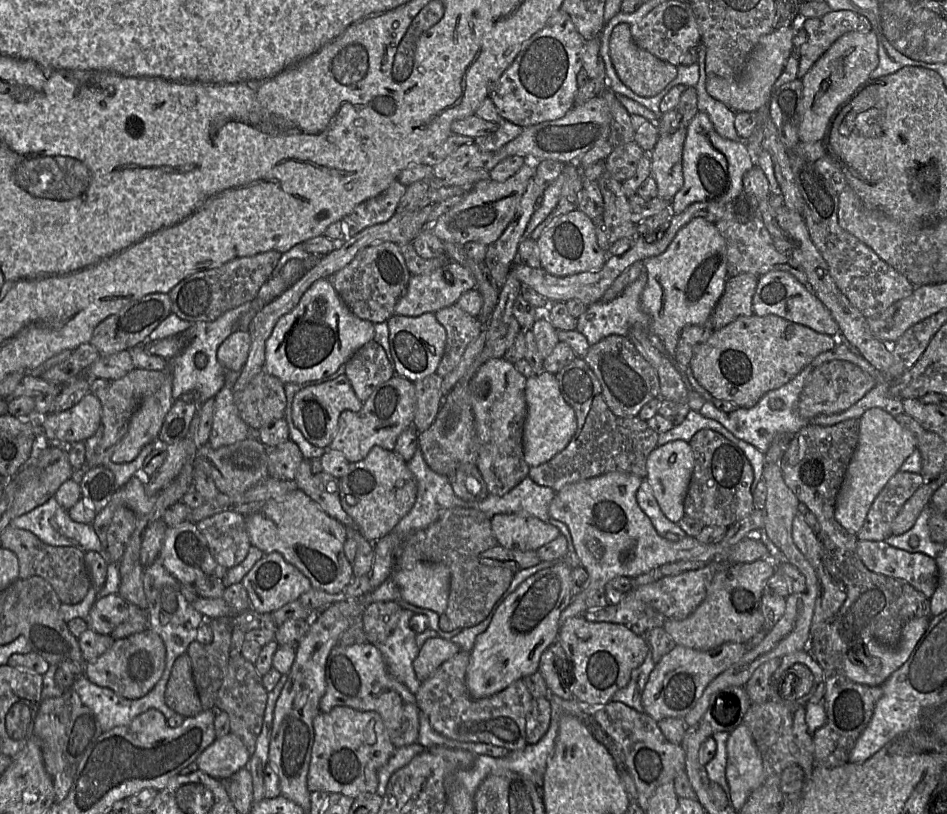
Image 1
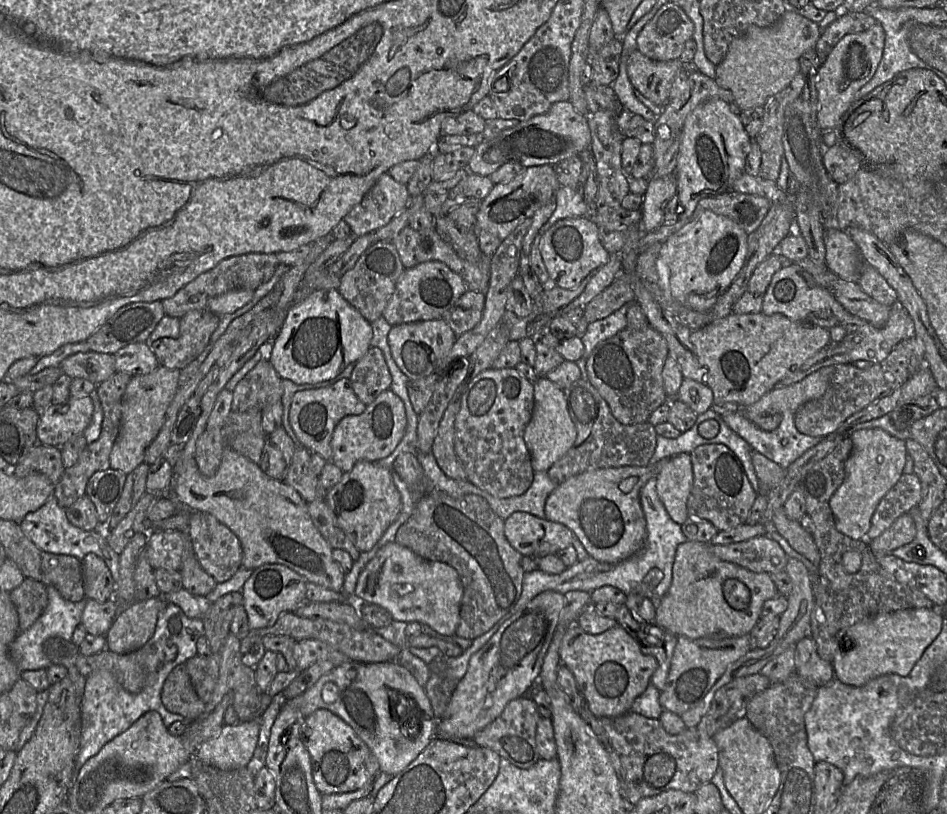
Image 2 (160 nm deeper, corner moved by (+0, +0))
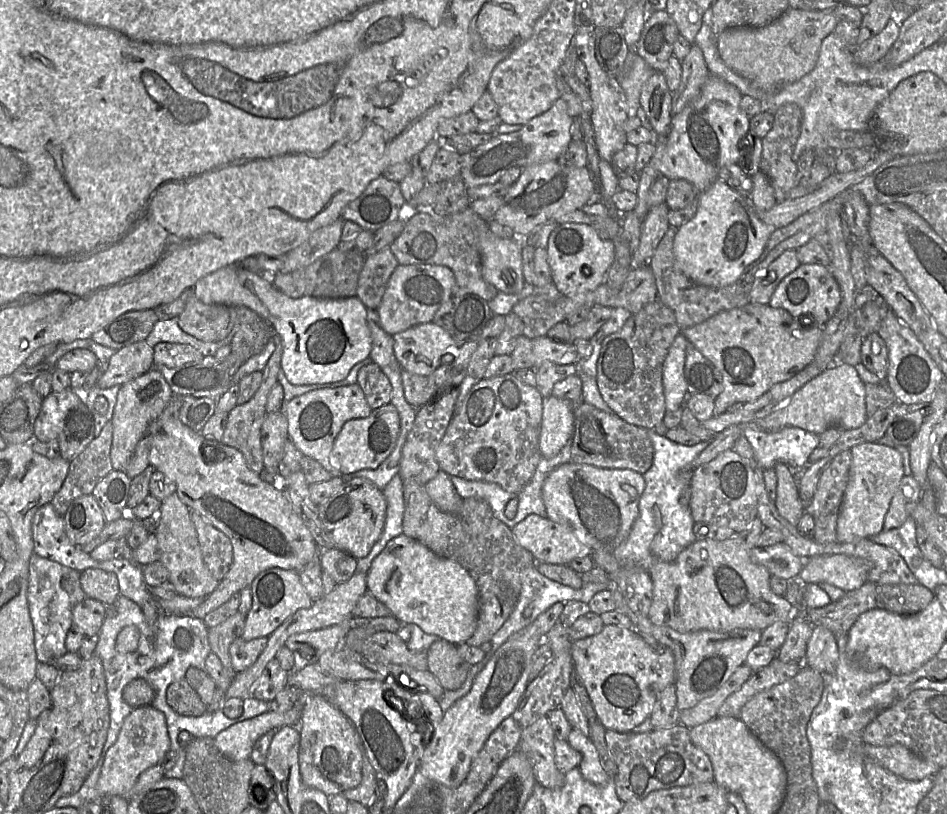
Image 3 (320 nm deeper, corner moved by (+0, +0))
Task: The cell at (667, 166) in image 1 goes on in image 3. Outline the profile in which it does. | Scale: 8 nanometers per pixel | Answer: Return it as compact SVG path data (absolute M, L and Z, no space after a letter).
M666 202L649 209L642 222L642 232L638 248L632 255L632 268L647 265L657 245L670 228L668 223L669 210Z

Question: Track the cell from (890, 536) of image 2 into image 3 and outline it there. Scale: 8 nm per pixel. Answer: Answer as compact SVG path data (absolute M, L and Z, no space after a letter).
M844 554L813 556L804 561L798 577L804 583L827 583L845 592L867 581L868 566Z

